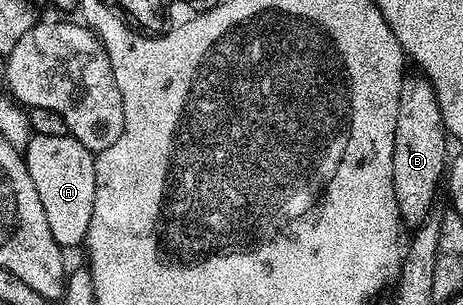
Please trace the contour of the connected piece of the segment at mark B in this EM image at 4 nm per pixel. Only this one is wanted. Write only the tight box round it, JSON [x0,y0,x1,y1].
[393,74,447,225]

